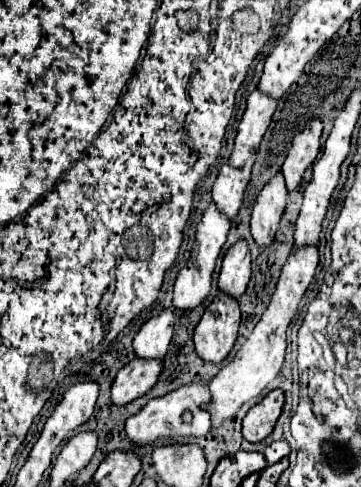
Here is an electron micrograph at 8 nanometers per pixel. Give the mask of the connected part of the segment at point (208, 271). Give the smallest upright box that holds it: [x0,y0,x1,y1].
[174,206,230,312]

